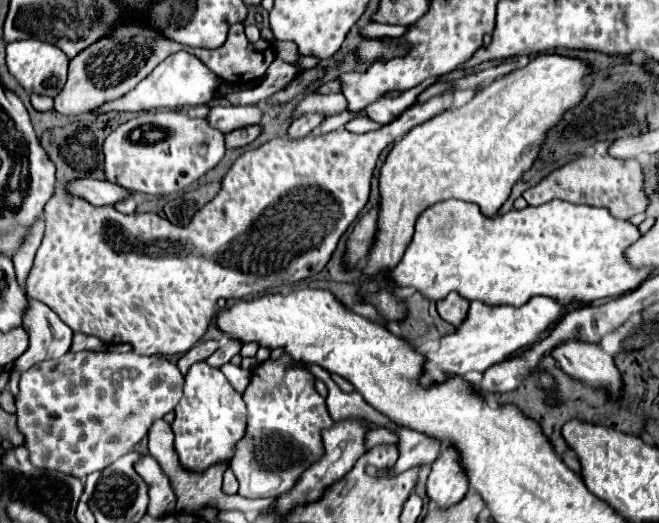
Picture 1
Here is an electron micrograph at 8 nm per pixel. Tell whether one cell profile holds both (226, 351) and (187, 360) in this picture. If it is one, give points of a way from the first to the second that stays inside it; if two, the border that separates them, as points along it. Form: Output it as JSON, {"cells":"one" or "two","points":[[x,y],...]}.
{"cells":"two","points":[[206,361],[210,357],[210,354],[213,354],[215,351],[217,351],[220,342]]}

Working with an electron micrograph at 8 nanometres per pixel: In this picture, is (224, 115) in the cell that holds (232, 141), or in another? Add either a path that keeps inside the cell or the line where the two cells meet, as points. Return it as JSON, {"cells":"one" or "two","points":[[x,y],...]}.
{"cells":"two","points":[[225,135],[240,128],[250,127],[251,125],[259,126]]}

